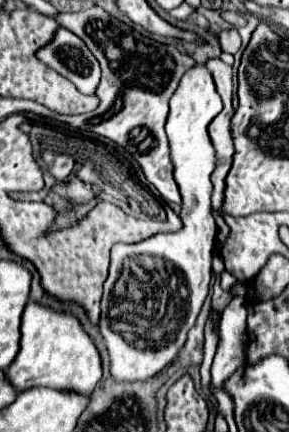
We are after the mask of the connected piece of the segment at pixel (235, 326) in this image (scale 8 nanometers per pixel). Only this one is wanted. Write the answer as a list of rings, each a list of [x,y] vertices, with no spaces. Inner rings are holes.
[[[236,296],[220,314],[218,350],[212,364],[212,384],[222,388],[224,380],[246,362],[246,300]]]

